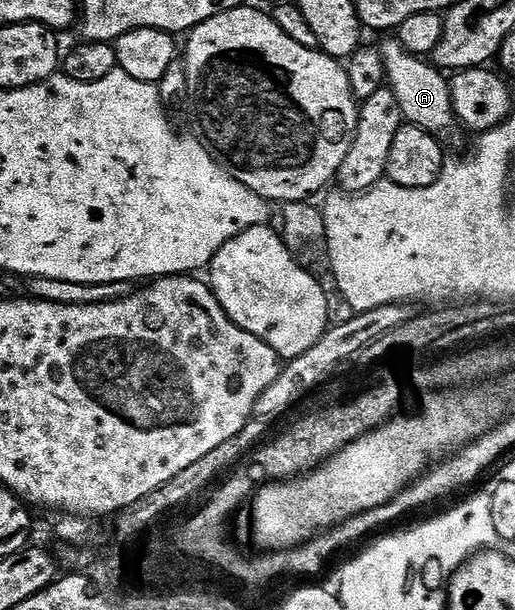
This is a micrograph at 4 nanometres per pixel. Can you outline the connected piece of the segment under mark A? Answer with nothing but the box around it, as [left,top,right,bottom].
[380,36,456,136]

